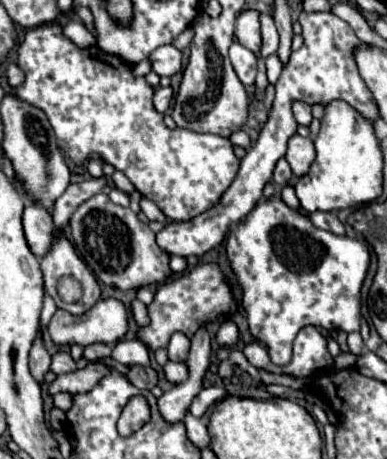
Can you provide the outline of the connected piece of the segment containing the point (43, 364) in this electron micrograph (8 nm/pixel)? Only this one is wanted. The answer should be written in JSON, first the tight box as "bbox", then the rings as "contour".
{"bbox":[29,334,51,382],"contour":[[[37,334],[37,338],[33,340],[33,346],[31,346],[31,352],[29,352],[29,368],[37,382],[43,382],[43,376],[49,370],[49,364],[51,364],[51,356],[45,348],[43,336]]]}

